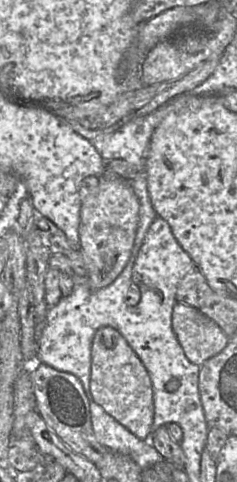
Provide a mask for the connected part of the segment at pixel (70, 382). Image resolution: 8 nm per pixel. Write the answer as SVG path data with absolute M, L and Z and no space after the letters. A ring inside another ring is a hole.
M38 362L30 371L35 408L46 424L75 453L89 460L95 466L110 451L96 438L87 396L80 380L69 372L57 370L45 363Z

